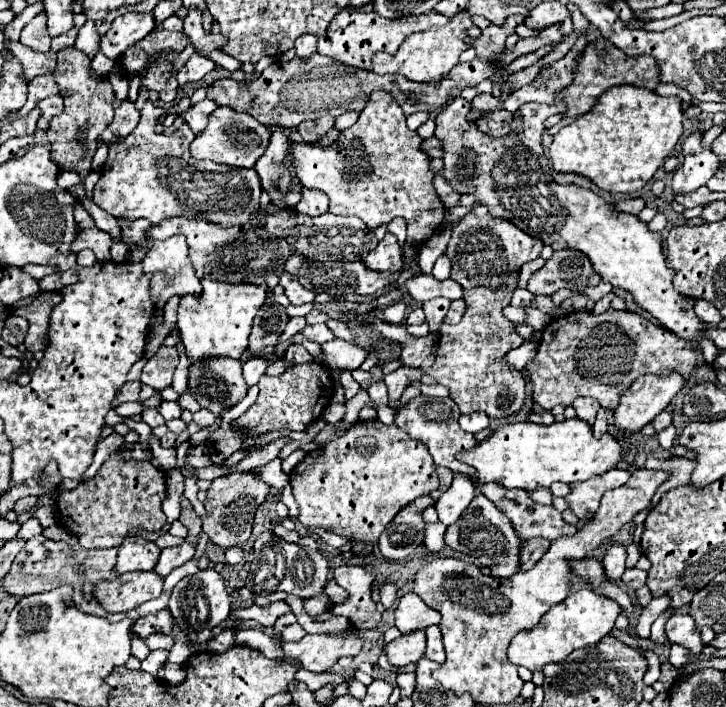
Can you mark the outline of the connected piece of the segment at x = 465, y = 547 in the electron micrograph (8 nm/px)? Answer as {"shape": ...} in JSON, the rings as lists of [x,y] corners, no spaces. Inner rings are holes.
{"shape":[[[478,494],[470,502],[470,508],[478,510],[484,520],[472,520],[472,516],[470,516],[470,518],[464,518],[464,524],[462,524],[462,520],[458,520],[458,522],[454,522],[454,526],[448,526],[448,530],[444,534],[446,546],[450,546],[452,550],[458,550],[462,554],[478,558],[480,564],[486,564],[492,568],[492,576],[498,576],[498,578],[512,576],[518,570],[518,554],[522,548],[512,524],[508,522],[508,518],[504,518],[504,514],[500,514],[500,510],[496,510],[496,506],[484,494]]]}

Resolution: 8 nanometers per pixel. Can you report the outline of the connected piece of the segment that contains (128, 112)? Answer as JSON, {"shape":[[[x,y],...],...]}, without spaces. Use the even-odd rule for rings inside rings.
{"shape":[[[130,98],[122,100],[120,106],[114,110],[112,124],[102,132],[100,140],[108,144],[108,142],[118,142],[126,138],[136,128],[138,118],[140,118],[140,110],[136,108],[136,104]]]}

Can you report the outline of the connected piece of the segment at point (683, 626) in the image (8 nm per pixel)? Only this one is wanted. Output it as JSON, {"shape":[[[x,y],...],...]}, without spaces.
{"shape":[[[674,614],[668,622],[666,622],[666,636],[670,642],[682,644],[688,650],[692,650],[694,654],[698,654],[702,650],[702,640],[700,640],[700,632],[694,626],[694,620],[690,614]]]}

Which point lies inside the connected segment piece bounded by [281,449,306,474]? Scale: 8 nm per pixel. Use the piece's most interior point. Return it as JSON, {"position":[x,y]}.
{"position":[296,457]}

